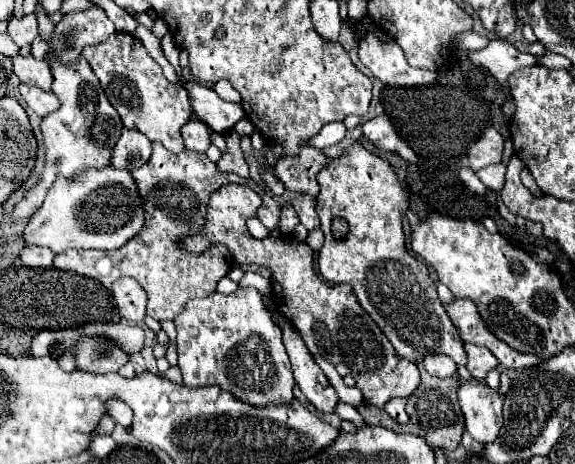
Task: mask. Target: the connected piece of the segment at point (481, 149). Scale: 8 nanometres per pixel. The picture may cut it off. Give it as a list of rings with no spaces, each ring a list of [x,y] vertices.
[[[489,127],[481,135],[481,139],[467,151],[467,159],[469,159],[471,169],[479,171],[479,169],[483,169],[487,165],[499,163],[501,153],[503,153],[503,137],[499,135],[497,129]]]

